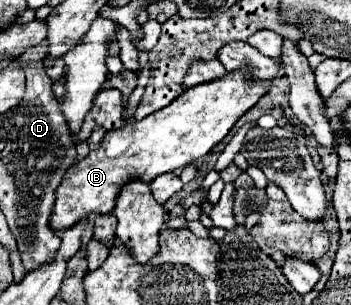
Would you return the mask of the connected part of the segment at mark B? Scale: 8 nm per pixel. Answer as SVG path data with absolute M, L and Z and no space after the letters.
M239 68L219 80L185 90L161 112L153 112L139 122L129 120L119 130L107 132L99 150L89 152L83 160L67 170L67 176L55 194L57 200L49 220L51 230L63 232L75 226L79 220L109 214L115 206L115 196L119 194L121 186L131 178L151 182L159 174L173 172L175 168L183 168L209 154L211 148L229 134L235 122L269 92L269 88L271 82L253 82L249 80L249 70Z

